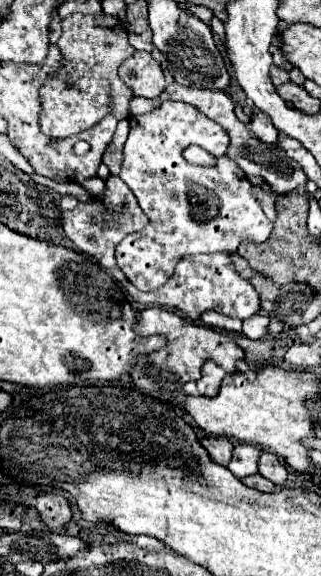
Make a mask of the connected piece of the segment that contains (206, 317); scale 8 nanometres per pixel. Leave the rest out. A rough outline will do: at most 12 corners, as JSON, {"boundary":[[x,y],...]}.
{"boundary":[[206,311],[202,323],[208,327],[242,331],[238,319]]}

